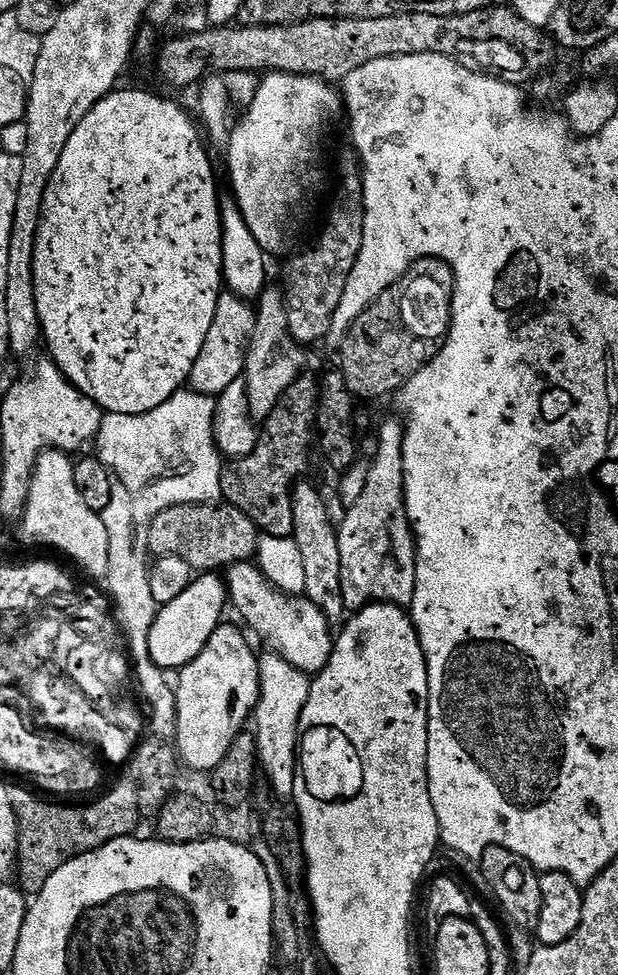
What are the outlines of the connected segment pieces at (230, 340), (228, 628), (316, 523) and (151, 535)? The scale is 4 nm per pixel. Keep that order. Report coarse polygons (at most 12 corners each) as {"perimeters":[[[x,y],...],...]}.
{"perimeters":[[[221,291],[191,391],[215,398],[243,377],[256,310]],[[228,622],[179,669],[174,747],[211,773],[260,701],[260,662]],[[312,484],[292,489],[303,595],[336,622],[346,612],[337,525]],[[227,502],[154,518],[153,557],[200,574],[251,561],[254,521]]]}

